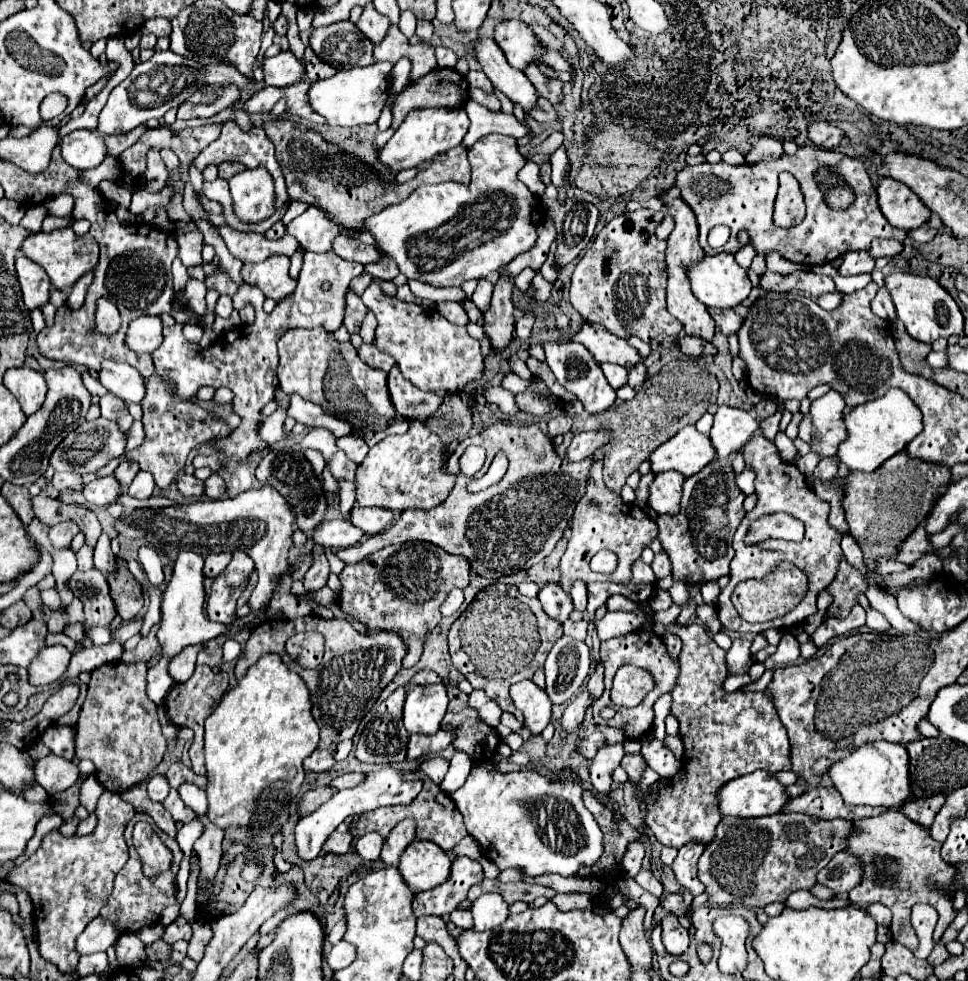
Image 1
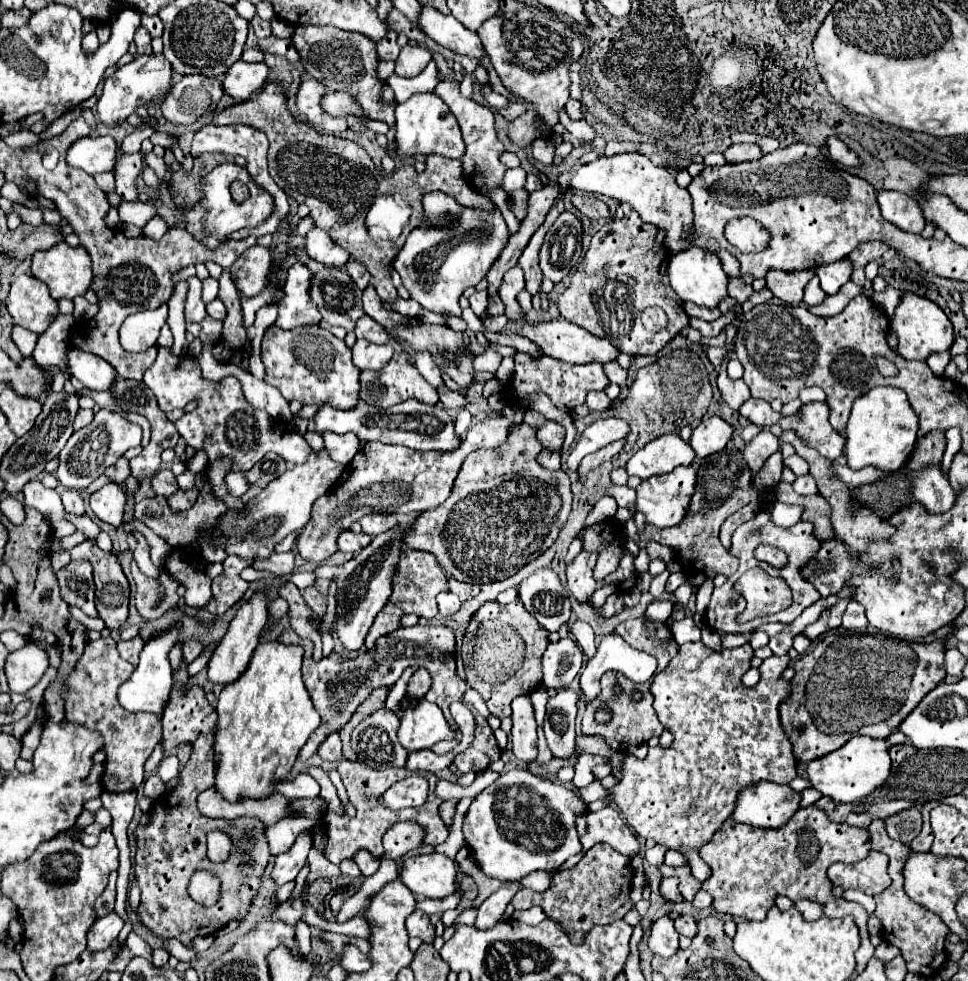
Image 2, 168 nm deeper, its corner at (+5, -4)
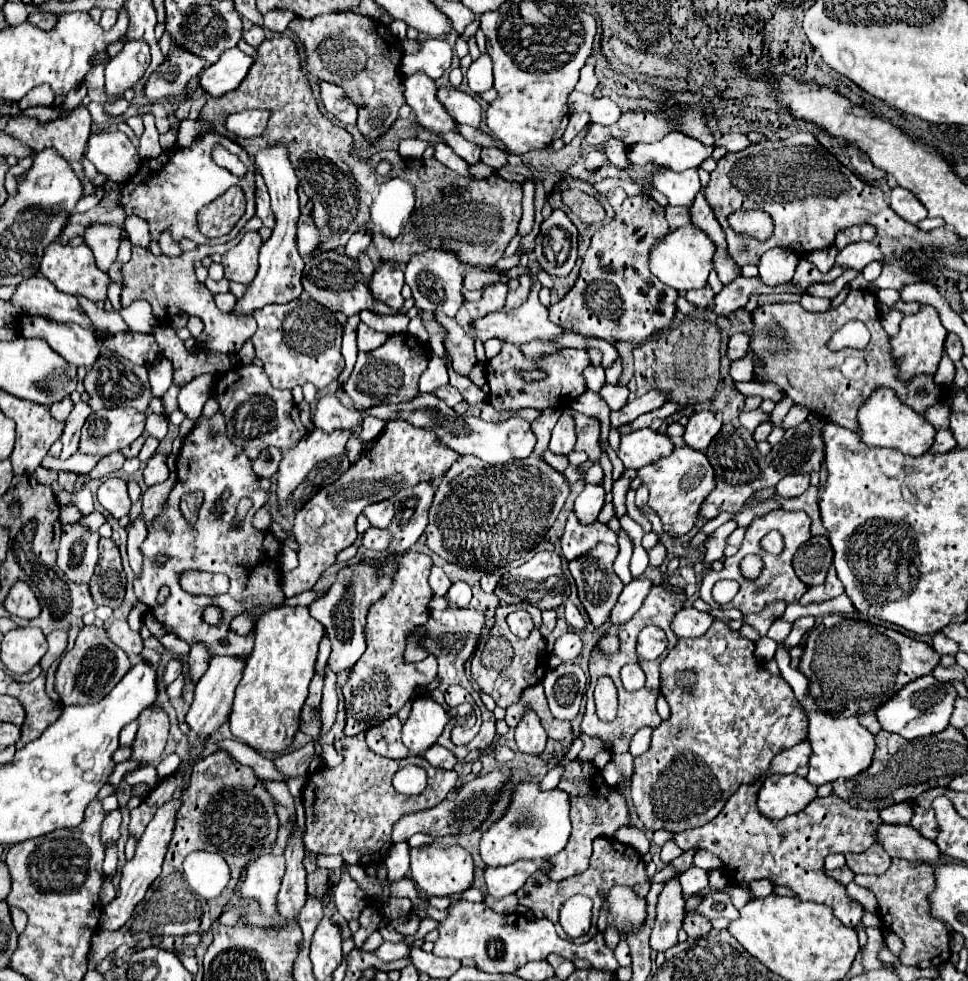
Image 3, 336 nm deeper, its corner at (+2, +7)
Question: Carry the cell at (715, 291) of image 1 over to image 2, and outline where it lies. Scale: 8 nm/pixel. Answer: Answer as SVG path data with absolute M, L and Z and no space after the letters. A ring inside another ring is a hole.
M690 245L688 249L674 253L668 261L668 279L670 279L670 287L682 301L692 301L700 307L716 307L720 299L726 297L728 277L722 271L722 263L714 253L702 247Z

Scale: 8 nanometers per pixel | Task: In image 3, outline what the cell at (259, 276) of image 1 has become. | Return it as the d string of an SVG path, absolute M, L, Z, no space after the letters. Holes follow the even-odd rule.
M247 232L241 242L225 252L223 266L225 278L241 284L251 284L253 276L257 274L257 252L261 248L259 232Z

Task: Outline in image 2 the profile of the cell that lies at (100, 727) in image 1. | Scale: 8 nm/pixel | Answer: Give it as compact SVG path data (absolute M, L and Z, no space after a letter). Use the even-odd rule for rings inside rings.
M100 637L98 641L88 641L82 657L64 679L66 695L66 719L70 723L94 727L104 737L106 765L102 775L104 791L136 791L144 781L144 763L152 755L154 747L162 739L162 723L154 713L128 713L118 707L118 687L132 675L134 665L120 659L116 651L116 641L112 637Z

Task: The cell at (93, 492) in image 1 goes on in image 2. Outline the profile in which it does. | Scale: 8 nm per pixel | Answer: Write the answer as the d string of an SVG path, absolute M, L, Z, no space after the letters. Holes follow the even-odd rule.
M110 483L90 495L90 507L98 519L120 527L124 513L124 491L116 483Z

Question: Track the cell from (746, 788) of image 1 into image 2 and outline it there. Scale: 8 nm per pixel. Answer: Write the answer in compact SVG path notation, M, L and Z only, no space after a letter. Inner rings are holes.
M760 781L742 791L732 817L762 829L780 829L800 809L800 799L800 793L788 785Z

